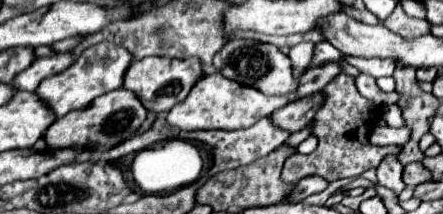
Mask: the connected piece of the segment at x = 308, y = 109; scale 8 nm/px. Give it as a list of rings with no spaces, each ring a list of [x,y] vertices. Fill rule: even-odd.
[[[314,93],[310,97],[302,97],[298,101],[292,101],[290,105],[278,109],[272,115],[272,119],[278,127],[294,133],[294,131],[306,127],[314,119],[314,113],[318,111],[318,105],[322,105],[322,93]]]

